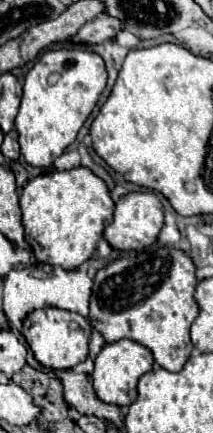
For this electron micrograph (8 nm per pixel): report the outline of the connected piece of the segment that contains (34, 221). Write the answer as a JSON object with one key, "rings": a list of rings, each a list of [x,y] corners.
{"rings":[[[86,167],[70,171],[52,171],[28,181],[20,193],[20,209],[24,223],[24,239],[40,265],[76,269],[86,263],[102,237],[106,225],[112,223],[114,203],[106,183]]]}

